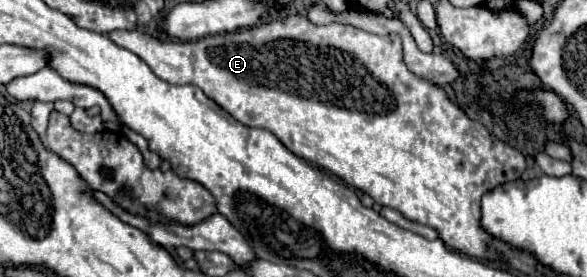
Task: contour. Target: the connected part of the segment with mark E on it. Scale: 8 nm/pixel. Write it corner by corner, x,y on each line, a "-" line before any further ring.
281,16
281,18
273,18
271,22
263,22
259,26
253,28
243,28
239,32
233,34
217,34
217,36
205,36
199,40
171,40
171,38
159,38
153,34
147,34
143,30
119,30
119,32
109,32
109,38
121,46
131,50
133,54
137,54
139,58
143,58
149,68
153,70
155,76
159,76
165,82
171,84
193,84
199,86
207,98
211,98
215,104
219,104
225,112
229,112
237,122
245,124
245,126
261,126
267,128
269,132
273,132
287,150
291,150
293,154
297,154
299,158
333,172
335,176
339,176
343,182
347,182
349,186
369,194
377,204
381,206
389,206
399,210
407,220
415,220
421,224
427,224
431,228
435,228
439,232
439,238
453,250
459,250
467,256
473,258
487,258
487,260
503,260
497,252
493,252
491,246
491,234
485,232
485,228
481,226
481,196
485,192
495,190
497,186
511,182
511,180
519,180
521,174
525,172
525,158
521,152
517,152
515,148
507,146
505,142
497,140
495,136
491,136
487,132
485,126
473,122
459,106
455,106
447,94
437,88
435,84
423,80
421,76
413,74
407,68
403,60
403,50
401,50
401,38
397,34
385,34
385,36
377,36
371,32
365,32
361,28
355,26
347,26
347,24
313,24
307,16

